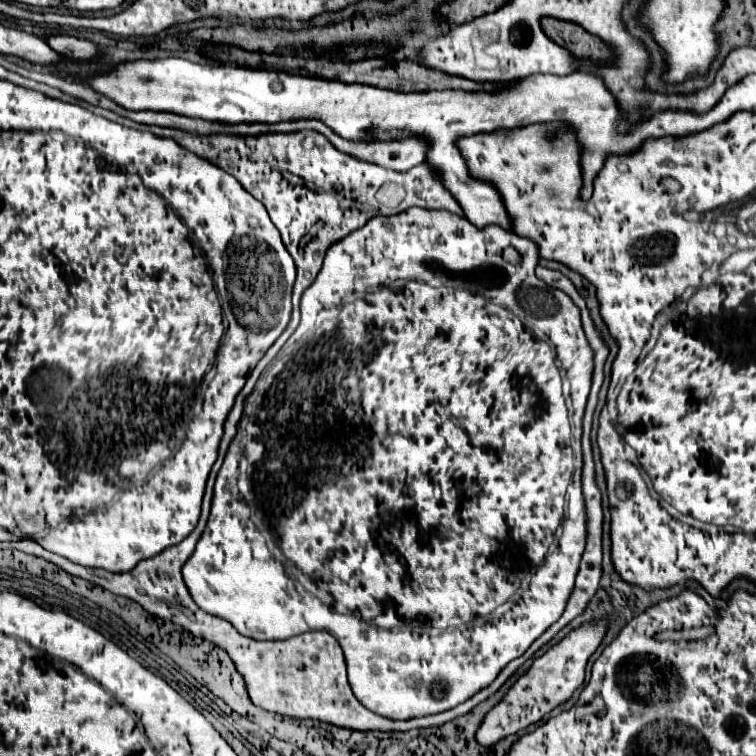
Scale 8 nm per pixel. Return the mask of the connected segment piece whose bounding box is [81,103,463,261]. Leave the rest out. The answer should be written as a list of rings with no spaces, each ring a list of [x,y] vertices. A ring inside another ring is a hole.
[[[81,103],[81,105],[89,107],[93,113],[109,121],[129,125],[141,131],[151,131],[157,137],[175,139],[185,149],[225,169],[229,175],[233,175],[243,185],[245,191],[249,191],[257,201],[265,205],[271,221],[281,233],[281,239],[287,251],[291,253],[295,261],[299,261],[299,255],[303,255],[303,247],[307,247],[307,239],[327,239],[327,247],[329,247],[331,243],[339,241],[339,235],[343,237],[349,235],[347,219],[351,219],[351,231],[355,231],[363,227],[371,217],[383,215],[385,211],[377,203],[375,193],[387,181],[401,183],[407,191],[399,209],[387,211],[387,215],[403,213],[409,207],[445,209],[445,211],[463,215],[459,203],[449,195],[449,191],[443,189],[441,177],[435,175],[431,167],[423,165],[423,173],[397,173],[397,171],[393,173],[389,169],[363,163],[351,155],[339,153],[323,135],[315,131],[299,131],[295,135],[259,135],[259,137],[195,135],[187,131],[177,131],[177,129],[139,125],[113,111],[93,107],[87,103]]]

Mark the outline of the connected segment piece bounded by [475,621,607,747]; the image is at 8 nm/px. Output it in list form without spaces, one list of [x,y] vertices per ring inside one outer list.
[[[595,623],[595,625],[583,625],[575,631],[571,631],[561,643],[551,647],[543,657],[535,659],[531,669],[517,679],[517,683],[509,689],[509,693],[497,703],[487,717],[483,719],[479,731],[477,731],[477,741],[487,745],[495,745],[499,739],[505,739],[509,735],[515,735],[517,731],[541,721],[547,713],[551,713],[557,705],[565,703],[573,691],[583,683],[585,679],[585,665],[591,653],[599,647],[601,639],[605,637],[605,627],[607,623]]]

